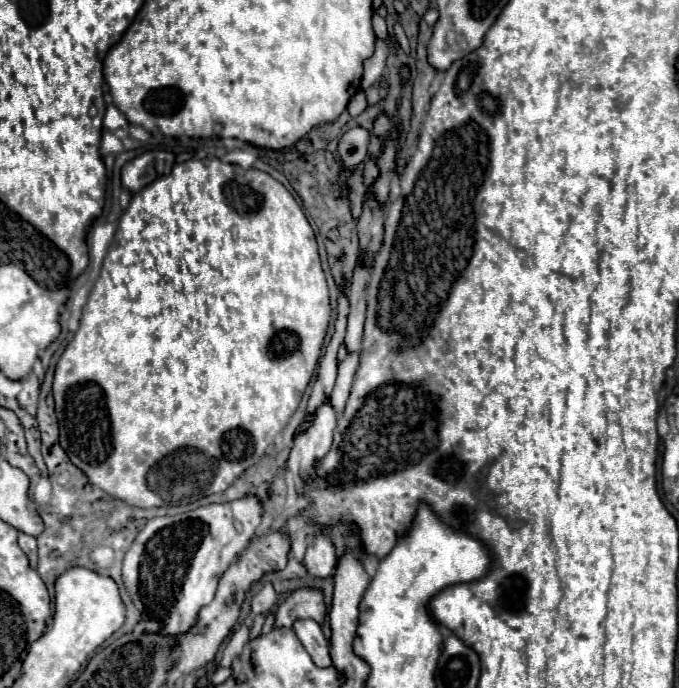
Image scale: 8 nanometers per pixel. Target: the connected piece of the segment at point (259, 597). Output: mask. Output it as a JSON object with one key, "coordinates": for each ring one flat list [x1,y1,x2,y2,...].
{"coordinates":[[266,583,266,585,254,595,254,599,252,599,252,611,258,613,258,615,260,615,260,613,266,615,266,613,274,611,276,603,278,603,278,595,276,595,276,591,272,589,270,583]]}

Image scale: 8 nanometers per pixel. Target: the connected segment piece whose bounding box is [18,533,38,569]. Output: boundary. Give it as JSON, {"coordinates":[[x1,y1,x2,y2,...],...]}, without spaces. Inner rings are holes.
{"coordinates":[[18,535,18,545,20,549,26,553,26,557,30,559,30,567,36,569,36,563,38,563,38,555,36,555,36,539,32,535]]}

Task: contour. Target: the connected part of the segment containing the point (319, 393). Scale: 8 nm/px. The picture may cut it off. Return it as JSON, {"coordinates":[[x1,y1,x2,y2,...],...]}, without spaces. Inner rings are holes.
{"coordinates":[[340,289,340,295,338,295,338,317,336,317,336,323,334,323,334,335,320,359,320,367,318,367,318,375,316,375,316,381,314,381,314,387,312,387,312,395,310,395,310,401,308,401,308,413,312,413,322,401,326,401,330,397,330,391,334,387,334,381,336,381,336,353,338,353,338,347,340,343,344,341,344,329,346,329,346,317,348,317,348,295,346,295,346,289]]}

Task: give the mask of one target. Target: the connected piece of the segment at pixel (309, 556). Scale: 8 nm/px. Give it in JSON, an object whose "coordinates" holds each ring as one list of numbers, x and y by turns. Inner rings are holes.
{"coordinates":[[310,535,308,537,308,547,306,547,306,555,304,555,304,567,312,577,318,579,326,579,332,575,334,567,336,567,336,553,334,553,334,545,322,537,322,535]]}

